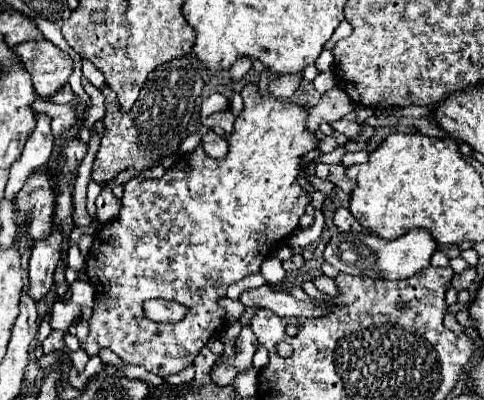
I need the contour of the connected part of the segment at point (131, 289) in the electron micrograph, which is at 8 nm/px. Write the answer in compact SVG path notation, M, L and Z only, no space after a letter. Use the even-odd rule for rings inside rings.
M247 82L241 90L241 96L243 96L244 109L242 113L236 117L233 132L227 137L229 142L229 156L223 158L223 160L215 160L211 156L205 154L203 146L197 144L193 152L181 156L181 160L165 170L165 174L157 180L147 180L147 178L131 178L125 186L123 186L123 202L121 202L121 212L115 220L107 222L107 224L101 224L95 232L95 240L93 240L93 246L89 250L89 256L87 256L87 278L89 282L95 286L97 290L97 296L95 296L95 306L93 306L93 316L89 320L89 338L85 342L81 342L81 348L89 354L89 356L95 356L99 354L101 348L109 348L113 350L121 360L129 362L129 364L135 364L135 366L145 366L149 372L165 378L165 376L171 376L171 374L179 374L181 370L185 370L187 366L193 366L193 360L195 356L199 354L199 350L209 342L209 338L217 336L221 330L223 330L223 308L217 304L217 300L221 296L225 296L225 290L229 284L249 276L249 274L255 274L259 272L259 266L261 262L273 252L273 246L291 236L291 232L297 228L297 222L299 222L299 216L303 216L305 212L305 206L311 202L311 196L305 192L305 188L301 188L299 184L299 160L303 154L315 150L319 146L319 138L315 132L309 132L307 130L307 118L309 118L309 110L301 104L293 104L293 102L281 102L269 94L265 94L259 84L251 84ZM151 298L165 298L165 300L175 300L179 304L185 304L189 308L187 316L177 322L177 324L157 324L157 322L151 322L145 318L143 314L143 302L145 300L151 300Z

